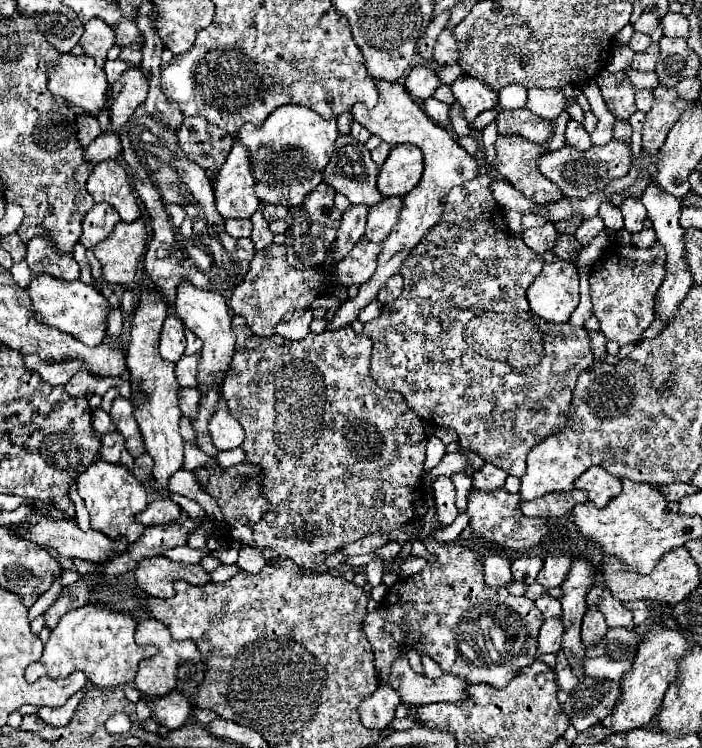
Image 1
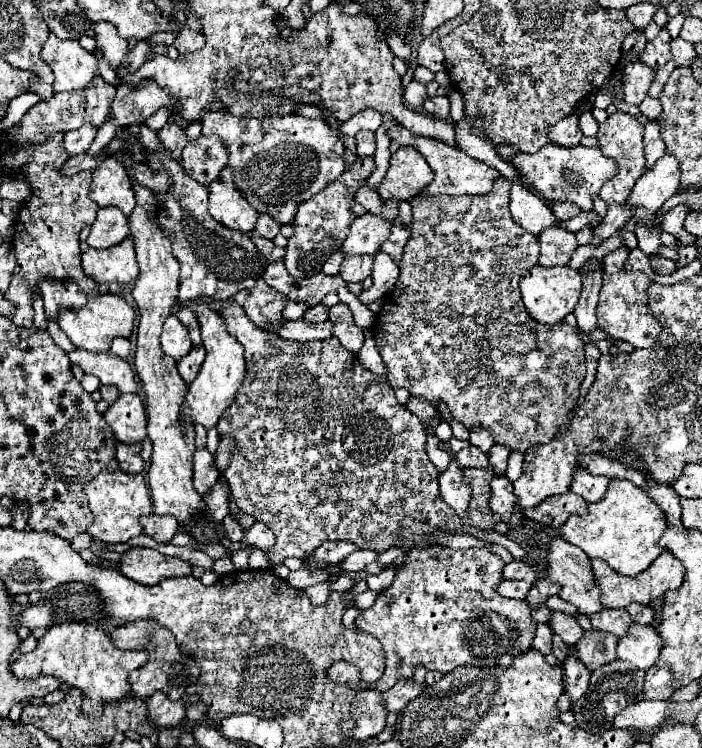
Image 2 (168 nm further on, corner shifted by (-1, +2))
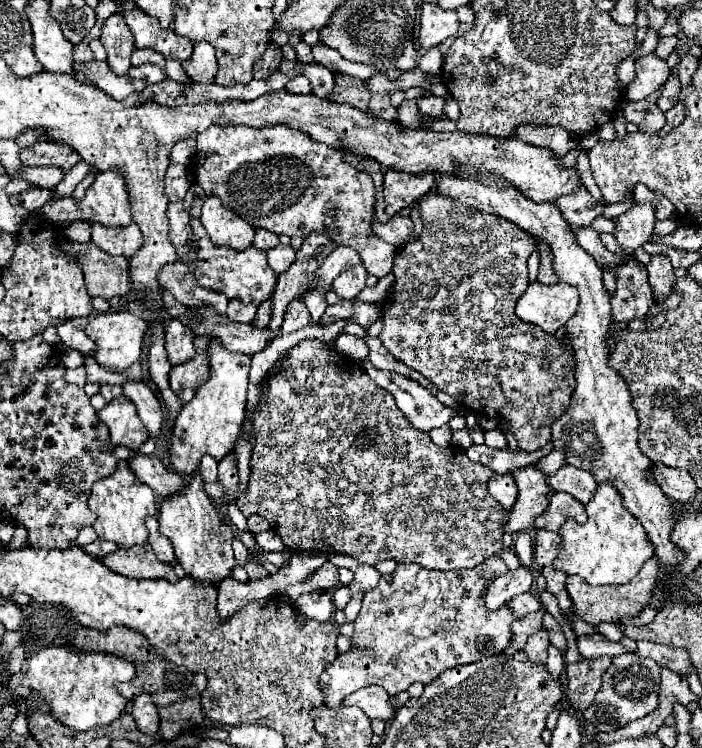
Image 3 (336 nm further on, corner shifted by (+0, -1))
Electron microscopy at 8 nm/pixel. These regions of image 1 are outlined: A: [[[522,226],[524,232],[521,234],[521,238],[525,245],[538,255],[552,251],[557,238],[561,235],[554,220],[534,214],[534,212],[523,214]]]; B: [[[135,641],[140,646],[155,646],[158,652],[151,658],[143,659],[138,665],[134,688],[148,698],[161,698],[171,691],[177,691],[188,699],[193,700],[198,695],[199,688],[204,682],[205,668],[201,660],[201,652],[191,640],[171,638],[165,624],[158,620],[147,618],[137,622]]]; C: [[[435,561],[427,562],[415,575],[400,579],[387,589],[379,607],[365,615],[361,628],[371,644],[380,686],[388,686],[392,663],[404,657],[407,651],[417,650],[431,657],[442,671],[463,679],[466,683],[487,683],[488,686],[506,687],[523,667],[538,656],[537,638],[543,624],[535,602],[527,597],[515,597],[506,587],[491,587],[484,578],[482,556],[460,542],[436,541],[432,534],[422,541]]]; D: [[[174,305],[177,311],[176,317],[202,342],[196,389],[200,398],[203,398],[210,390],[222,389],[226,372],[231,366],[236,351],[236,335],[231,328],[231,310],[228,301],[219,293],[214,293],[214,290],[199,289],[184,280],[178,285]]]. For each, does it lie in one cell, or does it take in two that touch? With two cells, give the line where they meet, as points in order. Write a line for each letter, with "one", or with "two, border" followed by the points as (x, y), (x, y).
A: two, border (554, 223), (547, 222), (524, 230)
B: one
C: one
D: one

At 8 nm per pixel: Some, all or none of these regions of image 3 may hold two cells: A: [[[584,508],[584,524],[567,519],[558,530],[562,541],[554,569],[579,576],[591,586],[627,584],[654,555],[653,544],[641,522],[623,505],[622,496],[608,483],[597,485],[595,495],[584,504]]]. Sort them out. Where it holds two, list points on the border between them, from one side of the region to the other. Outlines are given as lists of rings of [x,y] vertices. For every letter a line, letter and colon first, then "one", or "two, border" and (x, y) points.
A: one

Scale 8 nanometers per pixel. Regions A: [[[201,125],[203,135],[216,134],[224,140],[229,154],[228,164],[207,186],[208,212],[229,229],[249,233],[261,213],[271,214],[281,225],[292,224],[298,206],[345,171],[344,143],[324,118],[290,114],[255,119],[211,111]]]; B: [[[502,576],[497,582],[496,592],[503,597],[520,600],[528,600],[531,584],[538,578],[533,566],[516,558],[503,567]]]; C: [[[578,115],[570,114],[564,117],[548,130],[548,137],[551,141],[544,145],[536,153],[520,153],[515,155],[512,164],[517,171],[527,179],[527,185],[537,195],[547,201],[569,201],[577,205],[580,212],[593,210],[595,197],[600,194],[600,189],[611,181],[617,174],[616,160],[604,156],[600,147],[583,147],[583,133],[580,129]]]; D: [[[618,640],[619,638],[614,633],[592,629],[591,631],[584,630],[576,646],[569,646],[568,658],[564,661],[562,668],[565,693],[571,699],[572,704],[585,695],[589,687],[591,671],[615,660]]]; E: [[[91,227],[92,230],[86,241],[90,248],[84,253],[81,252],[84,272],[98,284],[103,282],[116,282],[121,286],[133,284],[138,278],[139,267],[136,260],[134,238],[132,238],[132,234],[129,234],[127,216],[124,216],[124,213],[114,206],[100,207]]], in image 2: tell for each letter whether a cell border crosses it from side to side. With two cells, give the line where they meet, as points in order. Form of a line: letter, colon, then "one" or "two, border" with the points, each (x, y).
A: two, border (227, 165), (233, 171), (235, 185), (240, 193), (260, 213)
B: two, border (503, 578), (519, 579), (530, 584)
C: two, border (550, 142), (567, 147), (580, 145)
D: two, border (576, 646), (577, 656), (590, 671)
E: two, border (129, 236), (125, 236), (112, 246), (90, 248)

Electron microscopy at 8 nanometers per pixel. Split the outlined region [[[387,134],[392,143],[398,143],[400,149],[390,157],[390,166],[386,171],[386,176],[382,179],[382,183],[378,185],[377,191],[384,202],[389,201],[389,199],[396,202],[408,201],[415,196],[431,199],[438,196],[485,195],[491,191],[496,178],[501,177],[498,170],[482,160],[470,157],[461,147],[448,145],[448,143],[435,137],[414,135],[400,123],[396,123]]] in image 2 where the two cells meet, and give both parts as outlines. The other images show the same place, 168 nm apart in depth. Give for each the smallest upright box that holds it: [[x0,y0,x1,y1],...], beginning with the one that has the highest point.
[[387,123,501,199],[378,146,433,201]]

